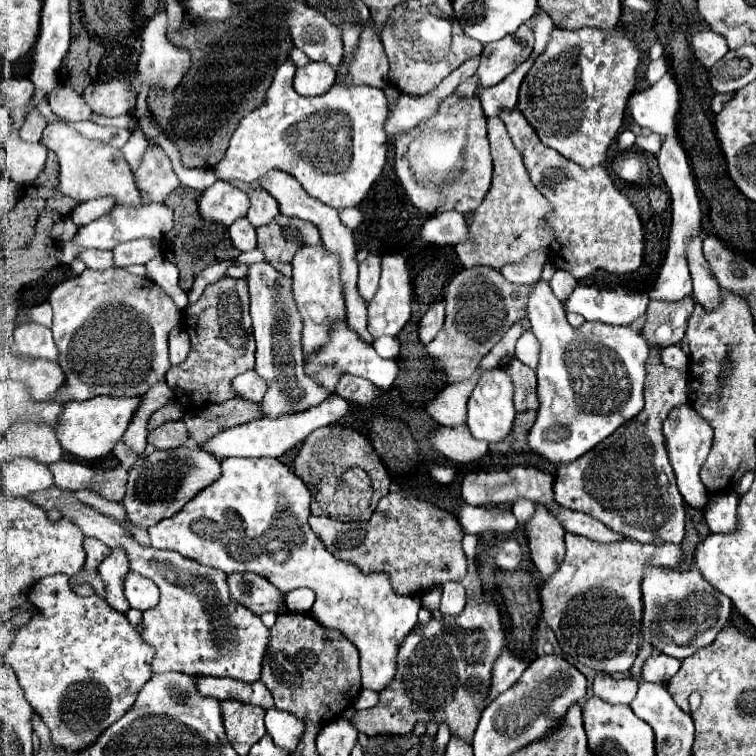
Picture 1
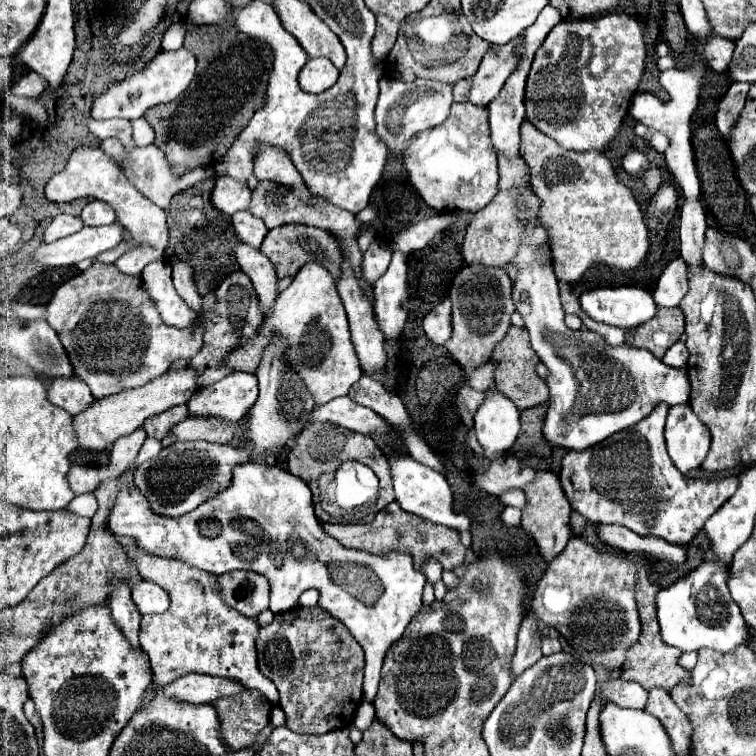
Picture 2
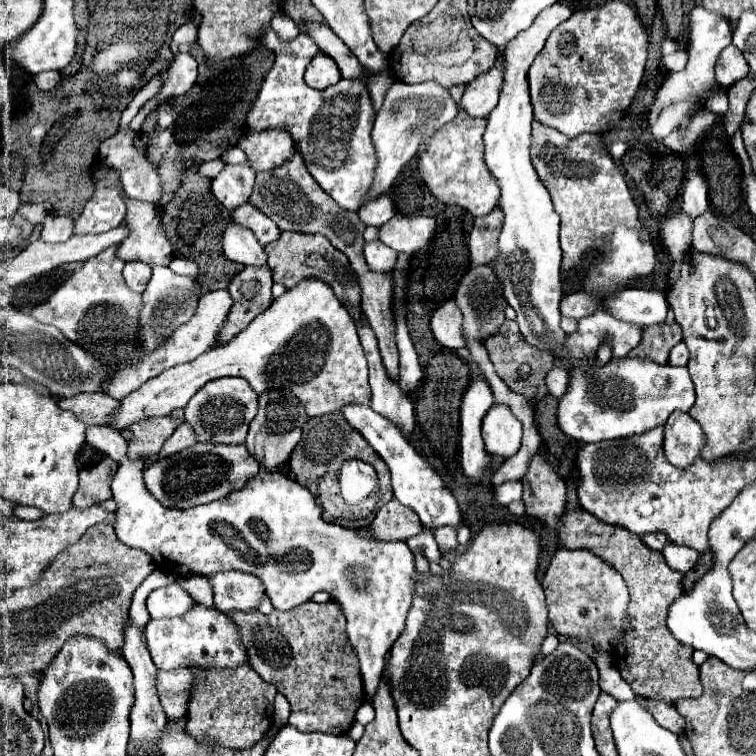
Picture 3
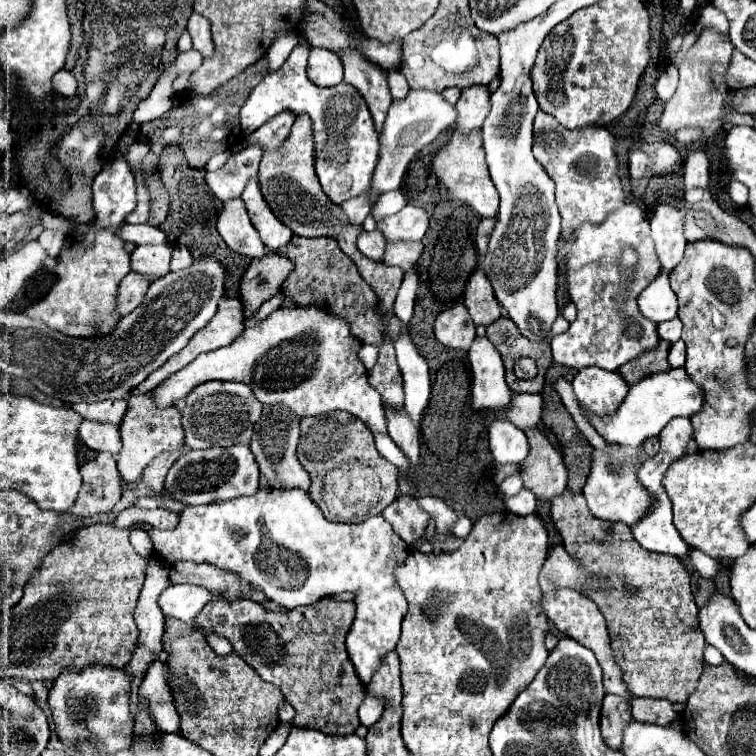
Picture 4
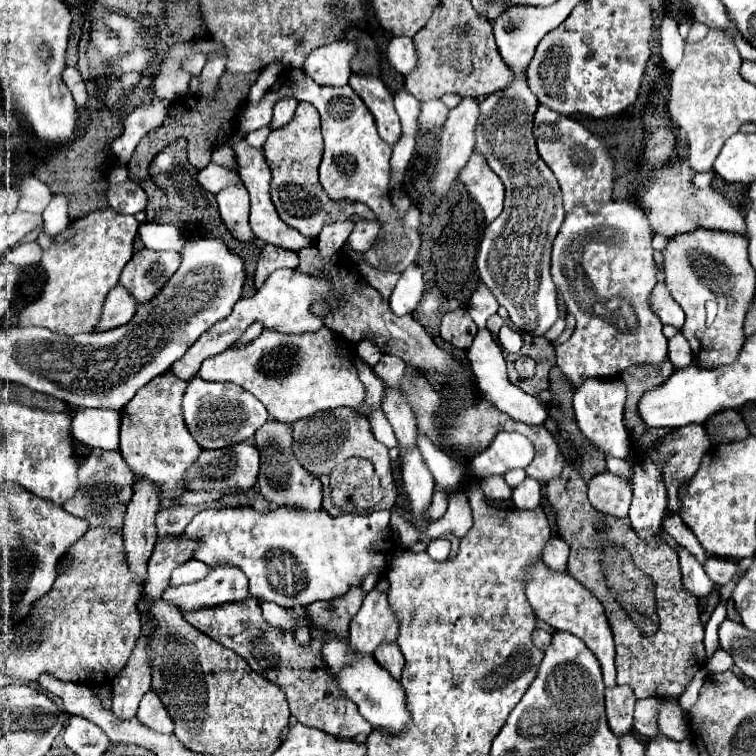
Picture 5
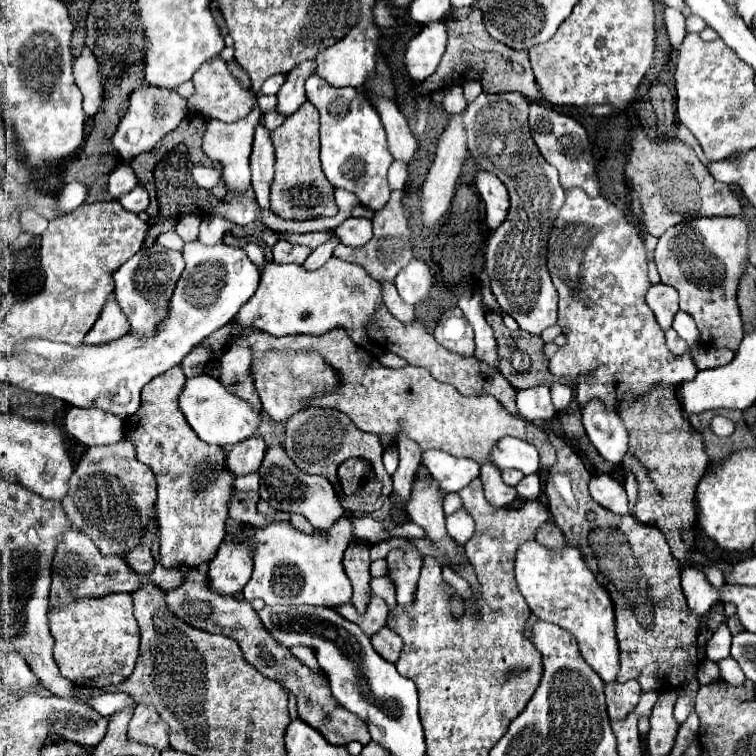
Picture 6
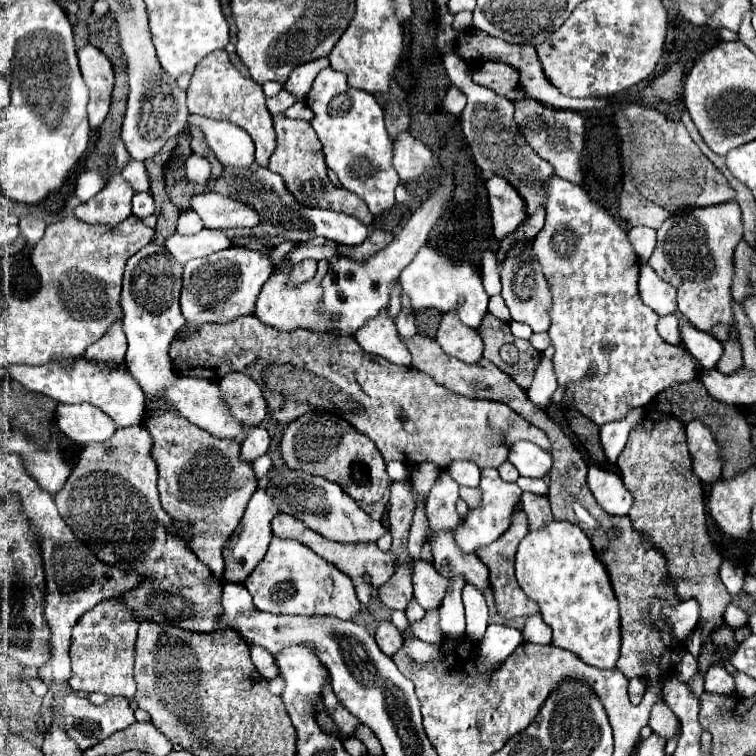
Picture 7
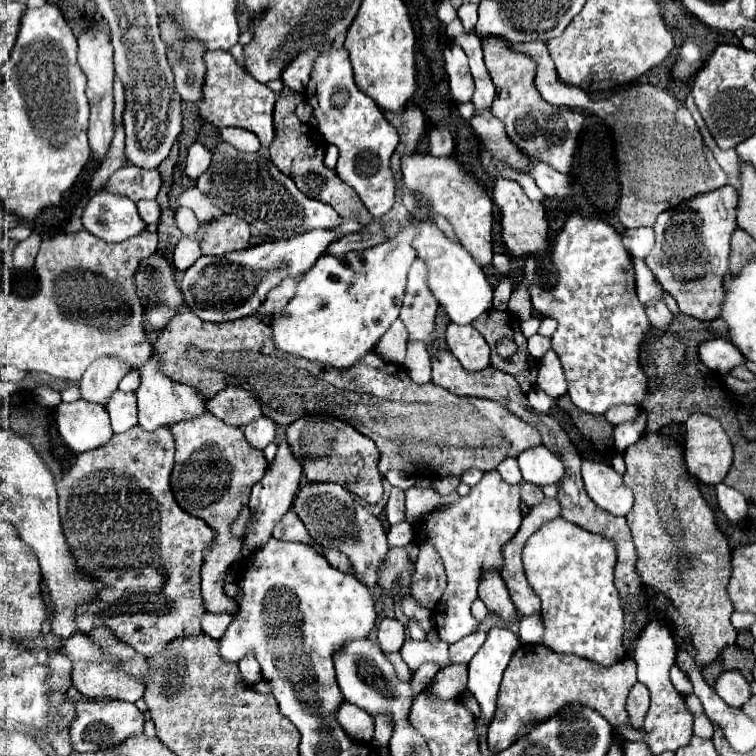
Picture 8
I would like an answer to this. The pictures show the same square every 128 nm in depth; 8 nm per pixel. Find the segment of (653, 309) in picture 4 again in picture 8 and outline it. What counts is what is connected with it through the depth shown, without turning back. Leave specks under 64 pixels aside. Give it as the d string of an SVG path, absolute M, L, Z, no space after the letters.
M724 338L708 340L700 344L700 360L710 368L720 374L728 374L736 366L744 366L746 358L740 354L740 350Z

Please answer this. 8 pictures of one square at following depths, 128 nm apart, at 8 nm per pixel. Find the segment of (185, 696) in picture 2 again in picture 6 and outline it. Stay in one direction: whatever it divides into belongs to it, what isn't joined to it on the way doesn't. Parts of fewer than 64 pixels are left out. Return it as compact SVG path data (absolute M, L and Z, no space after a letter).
M140 704L128 724L128 740L164 750L168 748L168 728L156 710Z

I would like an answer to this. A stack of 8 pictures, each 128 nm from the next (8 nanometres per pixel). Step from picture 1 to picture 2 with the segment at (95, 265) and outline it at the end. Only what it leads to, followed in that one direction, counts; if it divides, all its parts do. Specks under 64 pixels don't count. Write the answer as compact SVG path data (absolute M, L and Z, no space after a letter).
M88 146L76 148L72 152L66 168L60 174L54 174L50 178L50 182L46 186L46 196L52 202L72 202L78 198L96 198L96 200L104 200L114 206L114 210L118 214L118 222L124 224L124 228L130 232L132 240L130 242L124 240L116 248L96 256L96 260L100 260L104 264L116 262L124 252L130 252L132 248L138 248L138 246L150 246L156 250L166 250L166 246L168 246L166 212L162 208L158 208L156 204L148 202L130 184L130 180L124 176L124 172L120 172L120 166L116 162L112 162L110 158L100 158L100 148L88 148Z

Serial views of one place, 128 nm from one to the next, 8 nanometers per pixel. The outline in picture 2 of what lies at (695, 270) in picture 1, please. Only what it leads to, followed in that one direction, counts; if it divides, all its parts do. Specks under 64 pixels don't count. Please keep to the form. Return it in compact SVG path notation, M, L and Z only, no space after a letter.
M700 198L688 200L680 210L680 256L688 266L702 264L706 212Z

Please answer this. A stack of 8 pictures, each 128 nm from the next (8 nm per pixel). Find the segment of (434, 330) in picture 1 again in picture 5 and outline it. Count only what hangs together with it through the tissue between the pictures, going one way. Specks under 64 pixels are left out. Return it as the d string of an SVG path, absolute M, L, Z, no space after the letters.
M464 308L448 312L442 318L440 338L444 342L448 342L450 346L454 346L454 348L468 350L472 340L474 340L474 336L476 336L476 332L478 332L478 328L476 328L474 320L470 318L468 310L464 310Z

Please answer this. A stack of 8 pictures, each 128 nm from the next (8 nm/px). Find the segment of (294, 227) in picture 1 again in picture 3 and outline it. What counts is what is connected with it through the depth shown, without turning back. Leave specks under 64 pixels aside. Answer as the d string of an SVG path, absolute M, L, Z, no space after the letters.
M284 232L276 242L266 246L268 254L268 266L274 272L274 282L284 284L284 288L294 288L304 278L320 278L334 290L336 298L342 302L342 306L350 312L352 318L360 320L362 306L360 306L360 284L356 280L356 274L348 262L348 258L336 250L322 234L300 234L300 232Z

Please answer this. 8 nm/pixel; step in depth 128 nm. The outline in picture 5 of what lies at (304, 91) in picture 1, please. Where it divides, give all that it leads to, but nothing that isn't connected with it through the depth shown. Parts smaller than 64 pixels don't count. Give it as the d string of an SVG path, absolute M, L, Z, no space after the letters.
M334 42L316 48L304 62L304 74L320 86L346 86L350 80L350 60L356 56L358 44Z

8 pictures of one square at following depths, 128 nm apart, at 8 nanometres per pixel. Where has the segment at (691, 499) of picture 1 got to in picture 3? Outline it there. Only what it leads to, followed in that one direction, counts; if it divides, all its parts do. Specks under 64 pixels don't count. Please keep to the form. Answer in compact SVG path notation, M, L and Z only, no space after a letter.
M672 412L664 426L664 458L678 466L686 468L700 456L704 446L704 432L690 414Z

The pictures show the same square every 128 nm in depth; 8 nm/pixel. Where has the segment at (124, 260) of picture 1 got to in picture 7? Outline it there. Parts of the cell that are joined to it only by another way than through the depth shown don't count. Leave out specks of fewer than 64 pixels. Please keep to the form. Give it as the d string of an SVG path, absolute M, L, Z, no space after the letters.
M114 322L106 332L106 336L86 350L86 360L98 366L108 366L108 364L122 366L124 354L126 354L126 336L124 336L122 324Z

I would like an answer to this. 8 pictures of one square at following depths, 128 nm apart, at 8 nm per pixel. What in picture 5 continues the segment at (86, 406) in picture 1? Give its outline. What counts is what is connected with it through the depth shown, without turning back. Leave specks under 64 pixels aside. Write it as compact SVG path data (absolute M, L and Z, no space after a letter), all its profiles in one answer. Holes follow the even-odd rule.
M328 328L306 334L280 334L264 330L260 338L246 346L232 346L222 354L204 360L198 376L212 382L240 384L266 406L270 418L288 424L322 410L340 406L356 408L366 398L348 342ZM382 410L372 412L372 414L368 416L368 420L370 420L370 426L372 426L372 432L374 432L376 440L380 440L380 442L382 442L384 446L388 446L388 448L398 446L398 440L396 440L396 436L394 436L394 432L392 432L392 426L388 424L388 420L386 420L386 416L384 416Z

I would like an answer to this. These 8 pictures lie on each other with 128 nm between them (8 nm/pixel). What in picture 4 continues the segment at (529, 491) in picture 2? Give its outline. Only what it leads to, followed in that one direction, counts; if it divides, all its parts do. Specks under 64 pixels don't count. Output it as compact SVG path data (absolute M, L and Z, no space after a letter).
M538 428L524 430L530 442L530 456L522 464L524 486L530 488L538 500L552 500L566 488L568 472L562 454Z

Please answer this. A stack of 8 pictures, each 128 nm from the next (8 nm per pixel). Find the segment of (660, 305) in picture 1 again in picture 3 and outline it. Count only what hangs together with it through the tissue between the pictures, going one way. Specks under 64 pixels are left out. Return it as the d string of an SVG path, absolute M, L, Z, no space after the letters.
M678 324L646 326L642 342L628 356L630 358L648 358L648 360L654 360L656 364L666 364L668 352L680 340L682 340L682 330L680 330Z

